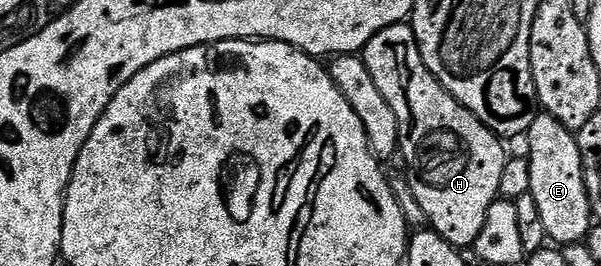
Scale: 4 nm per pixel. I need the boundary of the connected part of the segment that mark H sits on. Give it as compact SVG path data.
M409 22L385 27L376 33L376 37L372 37L372 41L368 41L360 54L368 65L368 73L372 73L372 81L376 81L376 89L380 89L384 101L392 105L392 113L396 113L400 129L400 155L406 158L405 170L408 172L410 188L416 201L420 201L420 209L424 209L427 224L455 249L473 247L476 237L480 237L480 229L484 229L488 209L499 198L500 177L508 158L508 152L502 148L503 140L487 129L465 105L456 101L456 97L448 94L442 82L429 71Z

